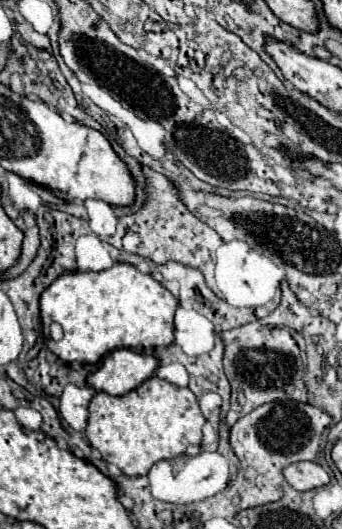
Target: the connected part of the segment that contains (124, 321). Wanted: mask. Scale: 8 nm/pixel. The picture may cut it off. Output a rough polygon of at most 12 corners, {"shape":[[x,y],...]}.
{"shape":[[131,264],[45,288],[47,348],[97,364],[169,346],[175,296]]}

